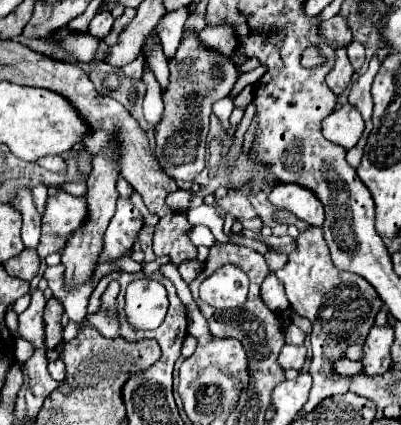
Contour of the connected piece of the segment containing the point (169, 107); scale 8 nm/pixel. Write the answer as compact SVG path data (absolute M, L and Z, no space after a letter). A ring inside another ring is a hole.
M194 32L184 34L182 46L174 54L174 58L168 60L168 66L170 66L170 84L162 92L164 114L154 128L156 130L154 154L158 164L170 178L192 182L206 166L206 142L208 142L212 104L230 94L240 72L236 64L224 54L212 54L212 50L206 50L198 34Z

